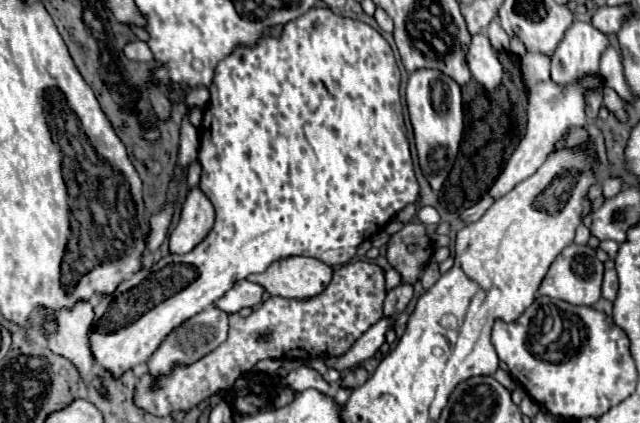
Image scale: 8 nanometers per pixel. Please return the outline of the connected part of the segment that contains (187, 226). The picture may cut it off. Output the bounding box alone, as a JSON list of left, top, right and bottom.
[169,187,215,253]

